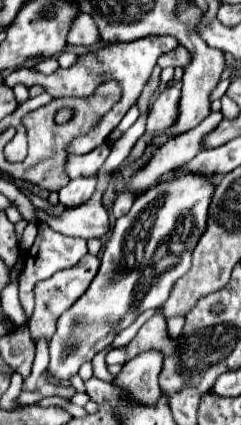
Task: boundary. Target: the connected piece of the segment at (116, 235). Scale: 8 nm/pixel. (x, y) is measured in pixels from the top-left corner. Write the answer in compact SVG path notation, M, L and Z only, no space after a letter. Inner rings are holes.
M178 174L174 182L160 184L158 188L146 192L146 196L134 202L132 210L126 216L116 220L110 240L102 254L98 274L90 282L88 290L58 318L56 332L48 344L50 350L48 372L54 372L58 380L68 380L72 374L78 372L78 368L84 362L92 360L102 348L112 344L112 340L124 328L128 328L144 310L160 308L166 302L174 282L182 276L182 272L190 268L194 244L198 242L198 236L202 236L206 228L206 208L210 204L214 186L216 186L214 178Z

